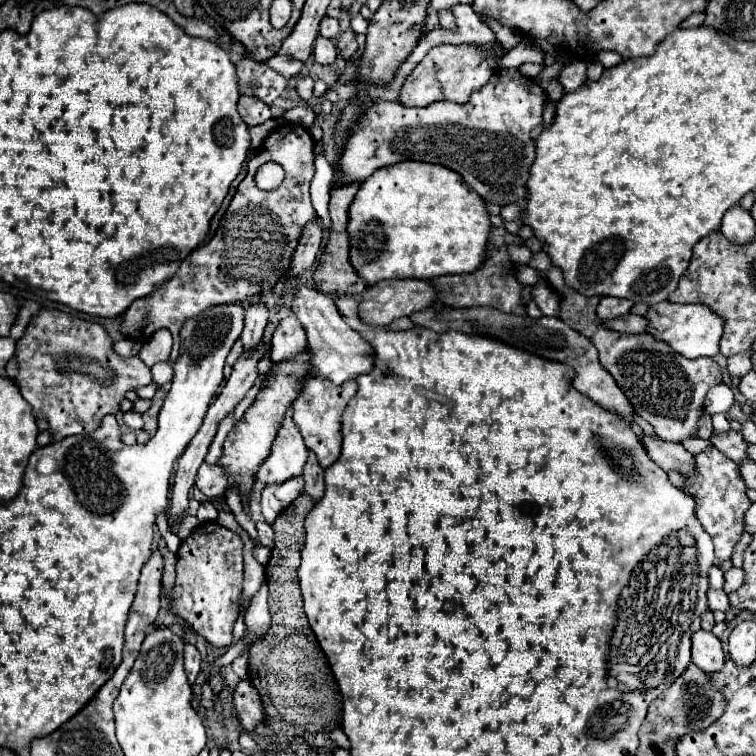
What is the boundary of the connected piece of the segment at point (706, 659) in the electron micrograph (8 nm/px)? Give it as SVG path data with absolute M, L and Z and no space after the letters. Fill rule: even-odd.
M697 631L691 637L693 663L707 675L717 673L725 663L725 653L721 649L721 641L709 631Z

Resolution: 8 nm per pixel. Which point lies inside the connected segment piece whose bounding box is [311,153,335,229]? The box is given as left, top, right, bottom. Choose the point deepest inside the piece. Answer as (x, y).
(324, 172)

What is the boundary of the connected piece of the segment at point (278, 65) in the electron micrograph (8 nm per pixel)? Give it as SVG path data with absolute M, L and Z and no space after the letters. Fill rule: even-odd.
M274 55L264 64L268 67L273 67L275 71L279 71L285 77L295 77L303 69L303 65L297 65L297 61L291 61L289 57L281 57L281 55Z

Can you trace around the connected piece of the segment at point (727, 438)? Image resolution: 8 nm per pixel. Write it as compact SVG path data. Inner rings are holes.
M729 431L725 435L713 435L711 437L711 443L721 451L725 453L729 459L733 459L735 463L745 463L749 459L749 453L747 453L747 441L743 439L741 433L737 431Z

